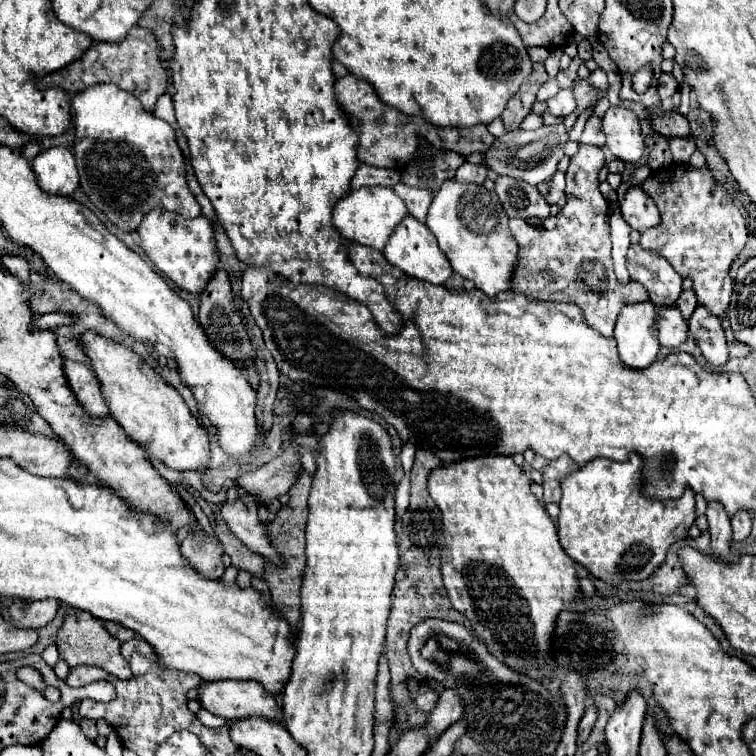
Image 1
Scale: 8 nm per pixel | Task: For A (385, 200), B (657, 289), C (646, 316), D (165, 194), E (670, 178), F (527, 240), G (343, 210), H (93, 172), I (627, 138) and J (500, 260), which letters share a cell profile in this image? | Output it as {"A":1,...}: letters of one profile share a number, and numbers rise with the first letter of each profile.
{"A":1,"B":2,"C":3,"D":4,"E":5,"F":6,"G":1,"H":4,"I":7,"J":8}

